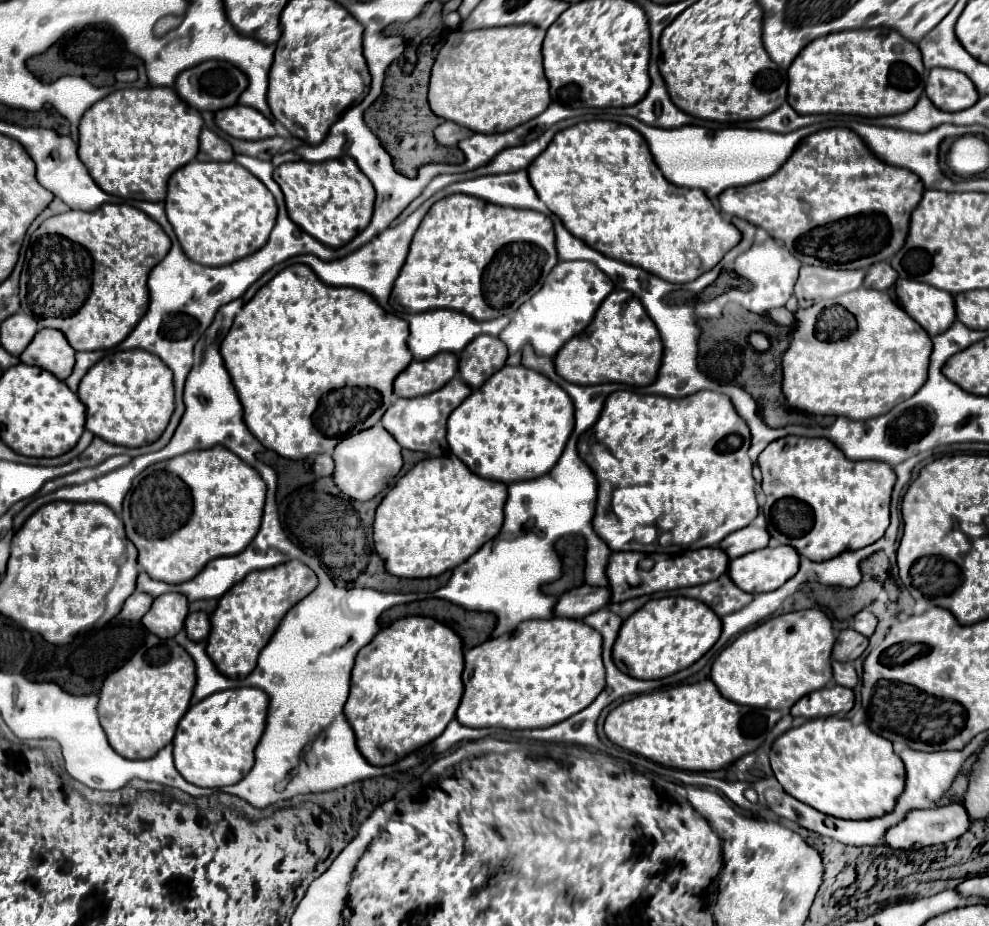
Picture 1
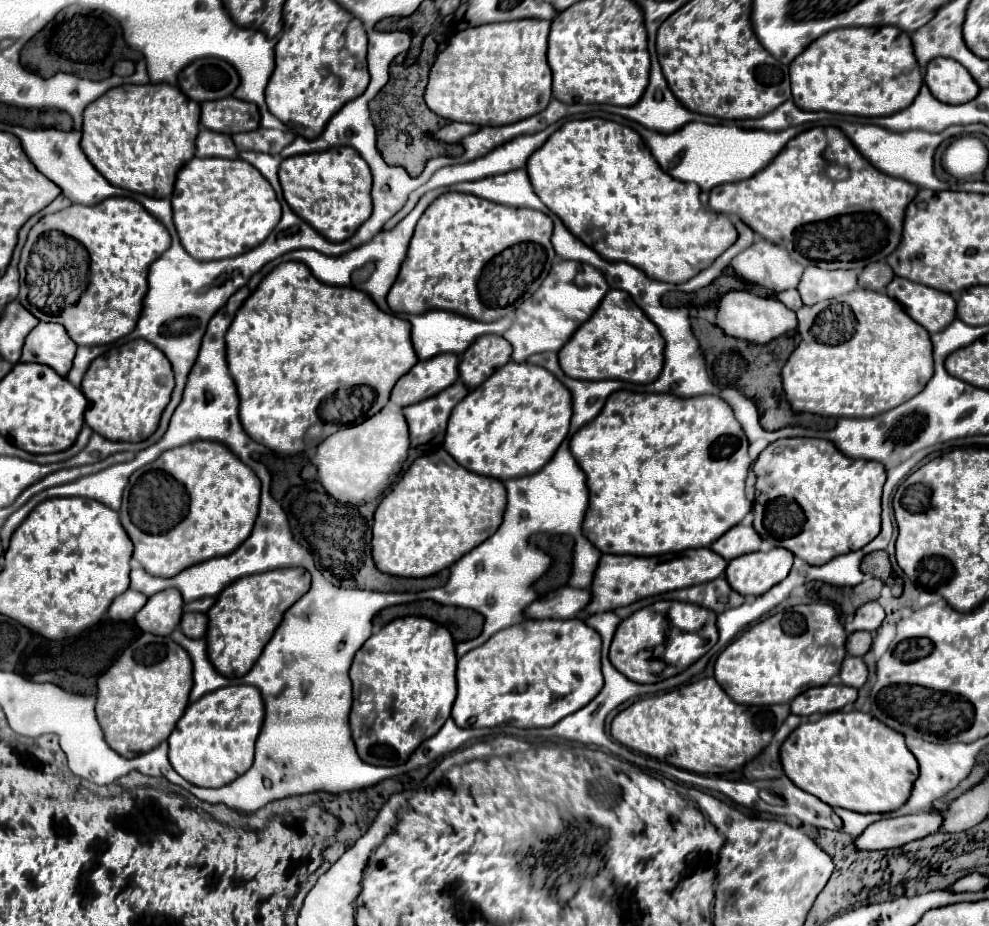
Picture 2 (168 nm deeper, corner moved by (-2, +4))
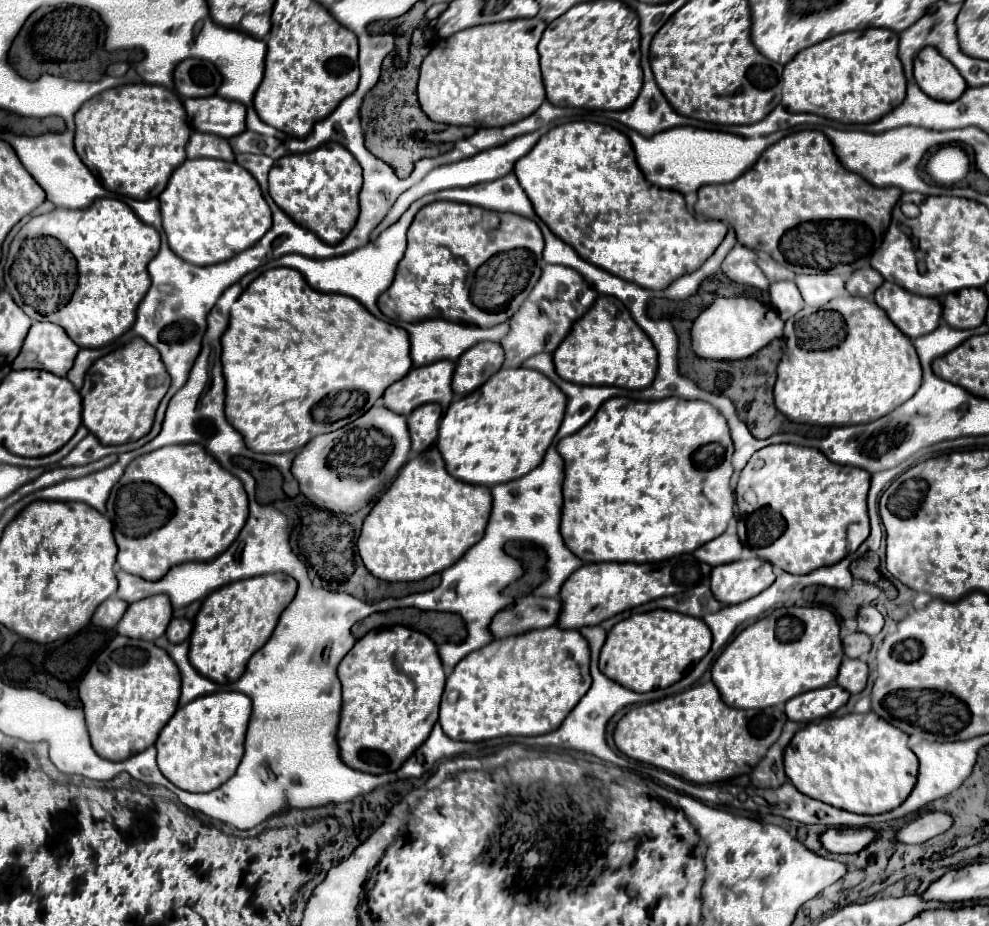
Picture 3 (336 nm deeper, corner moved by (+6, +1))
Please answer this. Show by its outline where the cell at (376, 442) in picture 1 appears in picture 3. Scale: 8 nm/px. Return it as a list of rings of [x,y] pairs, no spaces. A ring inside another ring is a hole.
[[[384,406],[370,408],[364,416],[354,420],[352,424],[328,432],[324,436],[312,438],[294,458],[292,462],[292,476],[296,478],[300,492],[318,508],[336,512],[336,514],[352,514],[362,510],[370,500],[376,500],[376,496],[388,486],[384,482],[392,480],[400,468],[406,464],[410,454],[410,432],[406,424],[406,416],[400,416]]]

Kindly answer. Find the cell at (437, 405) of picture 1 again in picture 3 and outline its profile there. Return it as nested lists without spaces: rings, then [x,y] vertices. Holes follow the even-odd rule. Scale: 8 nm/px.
[[[422,404],[408,418],[408,428],[412,436],[412,452],[418,454],[426,450],[438,438],[438,426],[444,416],[444,408],[440,404]]]

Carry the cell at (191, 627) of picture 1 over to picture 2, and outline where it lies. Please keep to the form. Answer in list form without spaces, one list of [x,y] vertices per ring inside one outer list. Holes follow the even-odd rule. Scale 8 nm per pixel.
[[[184,613],[180,627],[186,637],[200,639],[208,631],[208,617],[204,613]]]

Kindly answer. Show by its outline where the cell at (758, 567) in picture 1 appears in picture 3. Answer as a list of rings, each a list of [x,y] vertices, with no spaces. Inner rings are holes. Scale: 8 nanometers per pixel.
[[[752,558],[712,568],[710,586],[720,604],[740,604],[768,588],[774,578],[772,564]]]

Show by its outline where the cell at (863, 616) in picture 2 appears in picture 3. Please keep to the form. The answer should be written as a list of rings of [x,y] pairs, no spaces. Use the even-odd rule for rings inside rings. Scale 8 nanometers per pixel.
[[[874,606],[860,608],[856,622],[858,622],[858,630],[868,634],[868,636],[876,636],[882,630],[882,626],[884,626],[884,618]]]

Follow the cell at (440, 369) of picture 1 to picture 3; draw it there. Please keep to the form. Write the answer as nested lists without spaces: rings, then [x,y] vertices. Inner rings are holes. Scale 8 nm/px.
[[[440,360],[424,368],[412,368],[402,380],[392,384],[384,392],[382,396],[384,406],[402,416],[412,414],[414,408],[428,402],[438,402],[448,406],[454,398],[450,388],[452,372],[454,372],[454,362],[450,360]]]

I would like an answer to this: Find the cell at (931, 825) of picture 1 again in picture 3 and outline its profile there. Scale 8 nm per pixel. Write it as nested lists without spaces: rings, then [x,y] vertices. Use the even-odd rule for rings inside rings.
[[[830,828],[826,832],[820,834],[820,842],[828,852],[838,852],[838,854],[846,854],[846,852],[860,852],[862,848],[866,848],[872,840],[876,838],[876,834],[872,830],[836,830]]]

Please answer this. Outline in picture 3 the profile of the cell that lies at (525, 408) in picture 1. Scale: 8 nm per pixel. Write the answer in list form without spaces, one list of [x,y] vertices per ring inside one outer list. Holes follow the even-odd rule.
[[[502,368],[476,392],[452,402],[440,422],[438,450],[458,480],[496,486],[528,474],[540,464],[556,436],[566,396],[544,374],[530,368]]]

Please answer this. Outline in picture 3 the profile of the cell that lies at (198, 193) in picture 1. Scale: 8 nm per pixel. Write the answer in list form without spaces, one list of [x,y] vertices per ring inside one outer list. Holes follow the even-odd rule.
[[[214,158],[186,160],[174,170],[158,200],[170,248],[182,260],[198,266],[230,260],[256,244],[272,226],[272,212],[260,186],[236,162]]]

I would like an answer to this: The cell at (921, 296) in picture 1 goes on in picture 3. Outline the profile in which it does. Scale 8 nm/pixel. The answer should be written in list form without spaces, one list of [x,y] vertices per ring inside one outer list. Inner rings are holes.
[[[884,282],[874,292],[874,302],[912,340],[930,334],[940,324],[942,304],[936,298],[910,294],[892,282]]]

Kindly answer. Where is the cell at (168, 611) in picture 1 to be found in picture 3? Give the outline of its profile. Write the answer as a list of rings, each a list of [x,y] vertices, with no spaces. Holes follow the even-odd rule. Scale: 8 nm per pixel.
[[[156,594],[130,604],[128,612],[124,612],[120,624],[116,626],[116,632],[136,640],[156,640],[164,636],[170,620],[172,606],[168,596]]]

